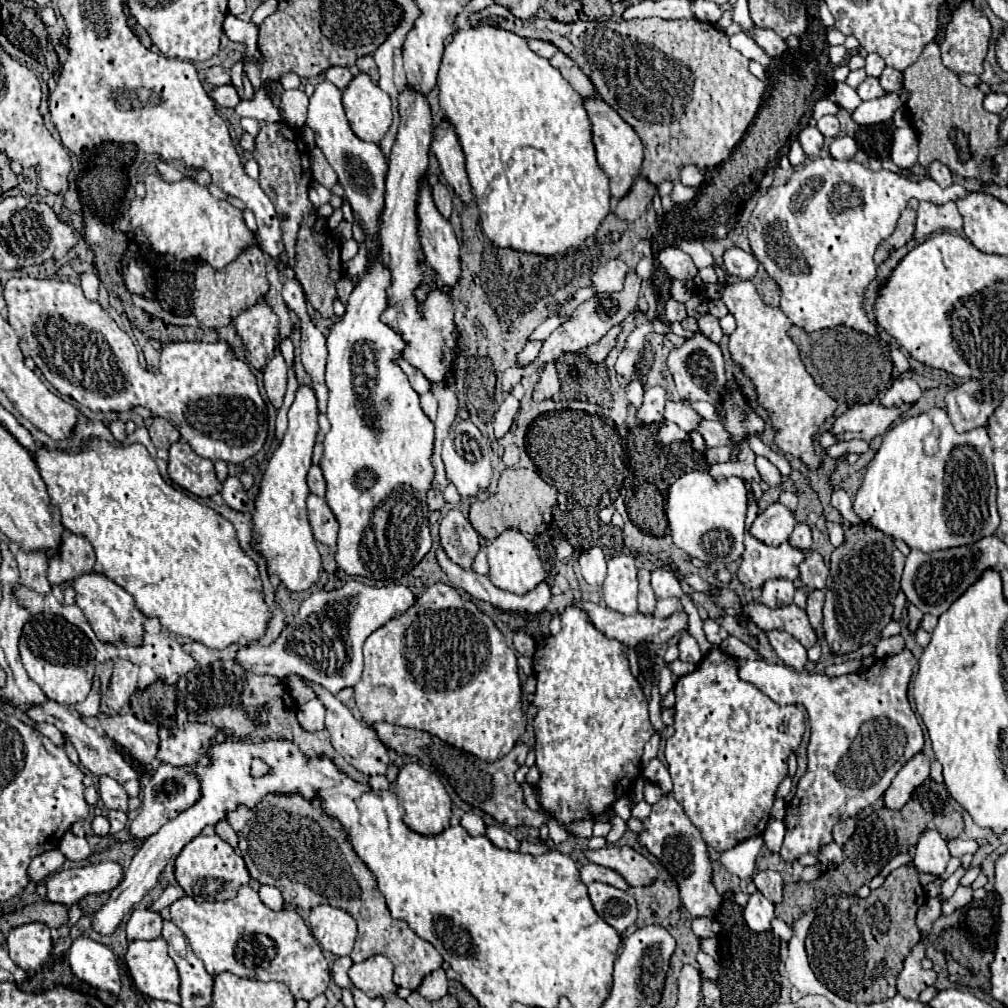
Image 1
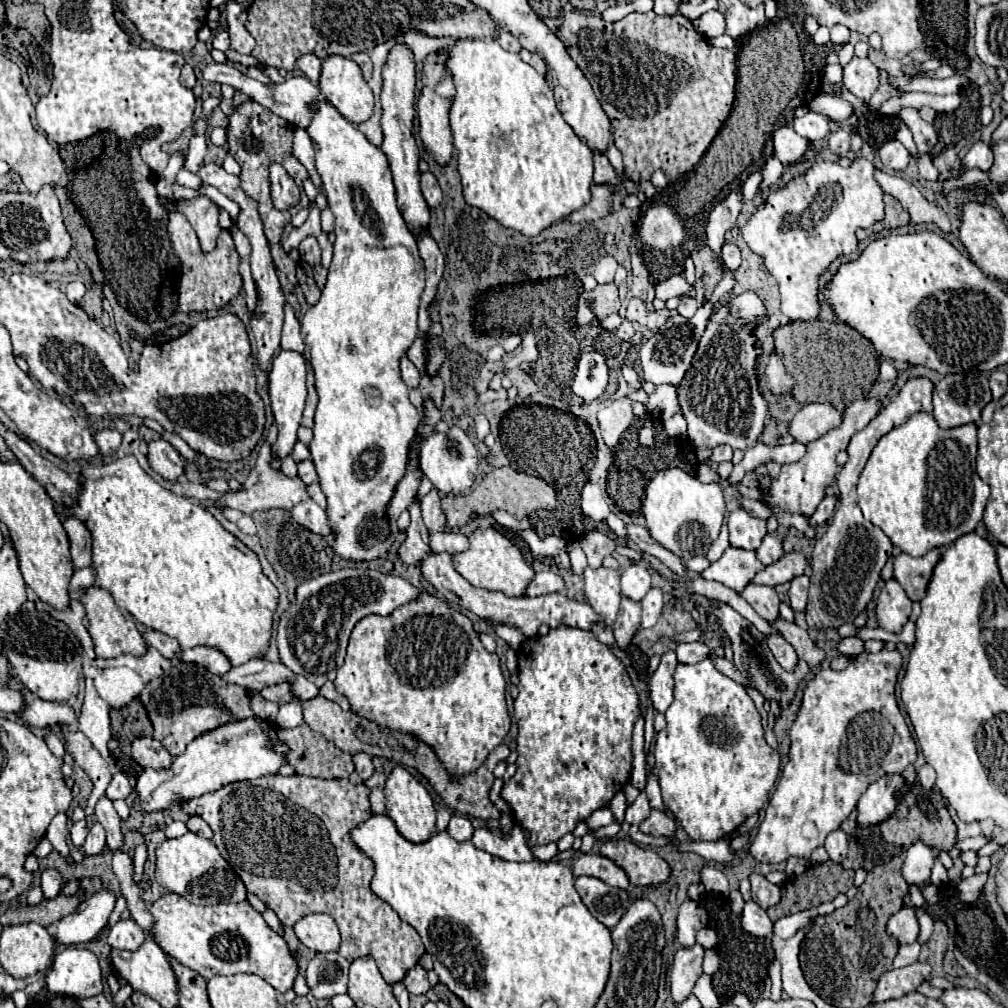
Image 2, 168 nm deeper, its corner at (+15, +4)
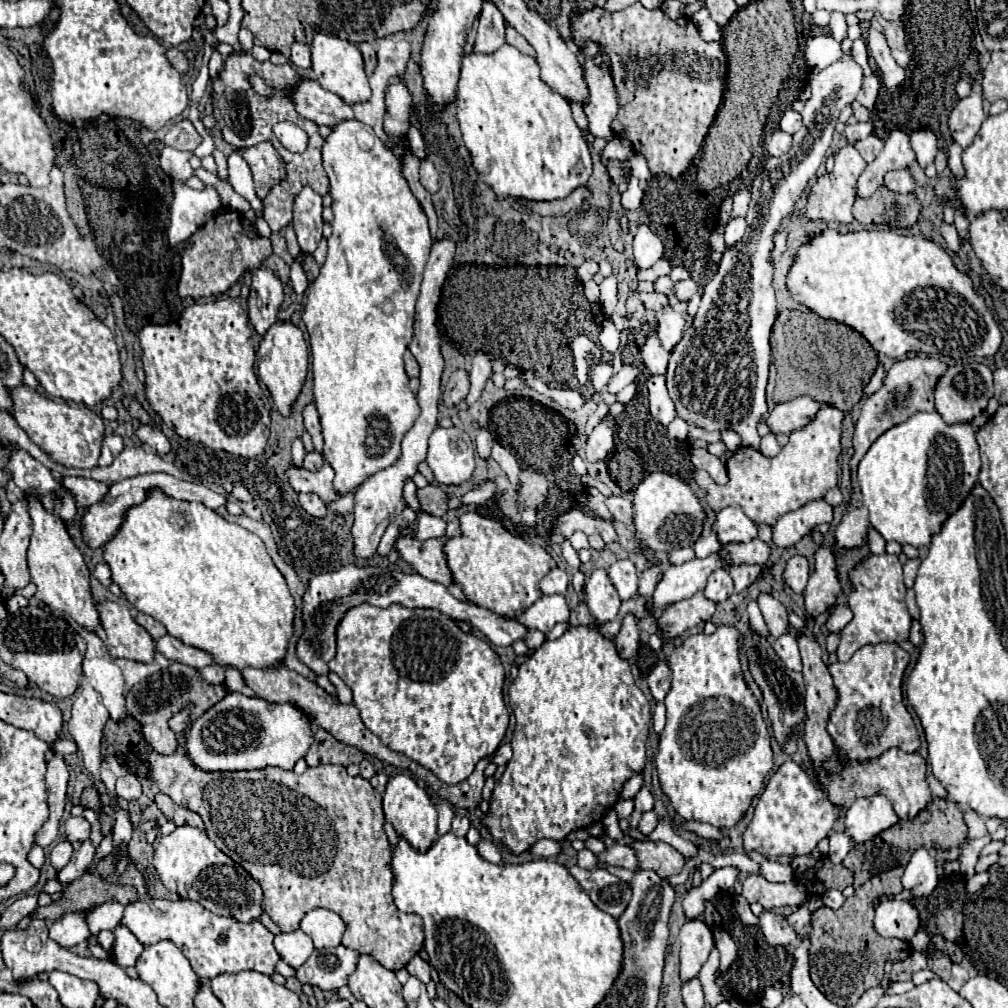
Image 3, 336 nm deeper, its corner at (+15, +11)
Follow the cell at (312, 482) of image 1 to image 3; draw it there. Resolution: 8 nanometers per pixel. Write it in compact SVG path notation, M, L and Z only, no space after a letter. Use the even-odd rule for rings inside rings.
M314 450L314 452L310 452L310 454L306 454L306 458L304 458L304 468L306 470L310 470L310 472L316 472L316 470L320 470L322 468L322 464L324 464L324 458Z

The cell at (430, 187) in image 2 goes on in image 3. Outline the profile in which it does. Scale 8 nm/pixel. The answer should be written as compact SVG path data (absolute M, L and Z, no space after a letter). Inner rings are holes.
M422 160L422 164L420 164L420 184L430 194L436 194L440 188L440 176L438 176L438 172L430 160Z

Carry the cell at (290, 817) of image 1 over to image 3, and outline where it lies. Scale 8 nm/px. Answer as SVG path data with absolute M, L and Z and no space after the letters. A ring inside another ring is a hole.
M150 752L148 756L150 762L150 778L158 784L160 792L170 796L176 804L194 810L196 814L200 814L200 818L206 824L206 834L208 838L226 854L230 856L234 862L238 862L246 872L252 874L252 878L262 886L264 890L264 912L280 926L280 930L284 932L284 928L292 928L296 930L300 926L300 920L306 912L314 910L314 908L328 908L334 910L346 924L346 932L342 938L342 944L346 948L356 950L358 954L370 954L374 956L384 968L388 970L400 970L404 968L412 956L416 956L422 948L424 942L424 926L420 916L416 914L406 914L400 912L392 900L392 868L388 868L388 864L392 864L392 848L390 842L386 838L384 832L384 812L380 808L380 798L382 794L378 790L374 790L370 786L368 780L364 780L362 776L354 776L348 778L348 772L344 766L318 766L318 768L308 768L302 776L294 774L292 770L282 770L282 768L264 768L264 770L248 770L248 772L204 772L202 768L196 768L192 764L192 760L188 760L186 754L178 752L178 756L160 756L156 752Z

